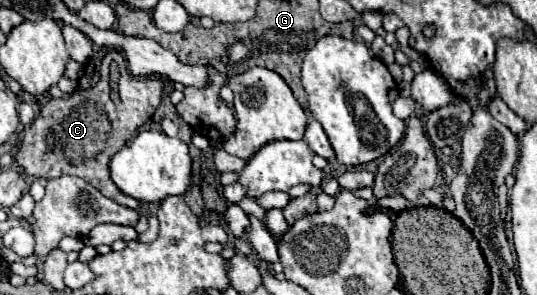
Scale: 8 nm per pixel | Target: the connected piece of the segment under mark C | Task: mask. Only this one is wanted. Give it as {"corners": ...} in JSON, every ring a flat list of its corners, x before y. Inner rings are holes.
{"corners":[[108,52,102,60,100,80,96,86,92,86,90,90,76,88,76,92,70,94,68,98,52,98,42,106,42,110,34,118,32,126,26,128,26,132,24,132,22,144,20,144,18,154,16,154,16,164,26,174,36,176,36,178,44,178,44,180,60,178,60,174,84,178,94,188,98,188,106,198,110,198,110,200,114,200,126,208,138,208,138,200,134,200,132,196,118,190,118,186,112,182,112,178,108,174,108,162,110,162,112,154,116,154,134,132,132,126,124,128,122,132,116,130,114,124,106,116,108,110,116,108,110,100,110,88,108,88,108,70,110,70,112,60,114,62,123,60,123,66,126,66,125,63,127,63,122,54],[100,108,104,110,104,114,100,114],[50,130,56,130,56,142,54,142,52,152,46,152,48,150,46,140,48,140]]}

